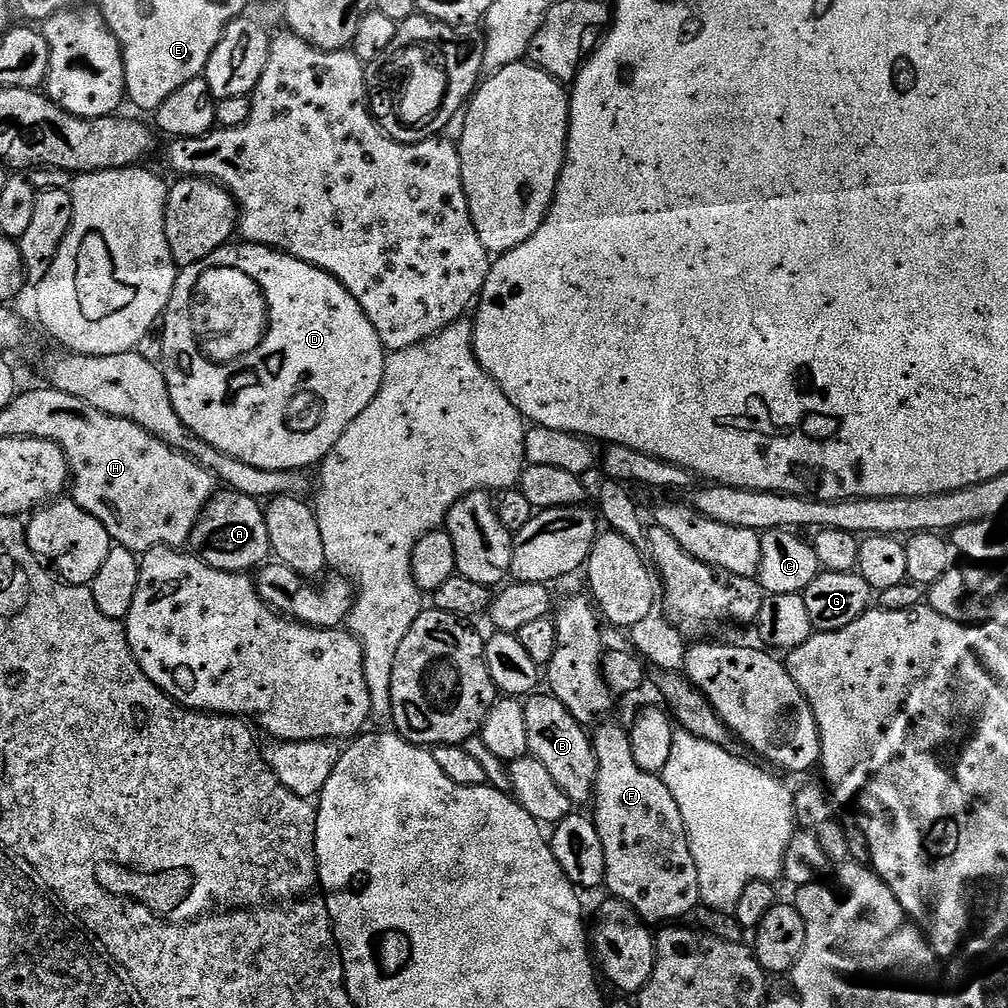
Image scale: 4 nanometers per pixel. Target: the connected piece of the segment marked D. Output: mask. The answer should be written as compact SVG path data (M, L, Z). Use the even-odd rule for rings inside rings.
M236 243L223 244L218 250L214 250L214 254L210 254L193 264L183 265L179 269L174 294L170 298L168 308L162 317L162 328L164 324L164 360L162 359L162 367L166 378L166 386L170 390L170 402L174 402L174 410L178 414L178 418L199 440L204 440L210 446L214 446L242 462L250 462L250 466L258 466L258 470L263 472L308 470L311 464L312 467L319 465L320 461L326 458L326 454L330 454L334 442L338 442L338 438L342 438L342 434L346 434L346 426L350 426L350 422L354 422L354 418L358 418L358 414L362 414L362 410L366 410L366 406L370 406L370 402L374 402L374 398L382 386L386 349L384 343L380 340L378 330L374 330L370 318L364 313L362 306L354 298L354 294L350 294L350 290L346 290L346 286L342 286L342 282L338 282L328 272L315 268L304 260L299 260L297 256L291 256L289 252L281 252L278 248L270 248L267 244ZM216 267L243 269L263 292L268 307L267 331L264 337L261 338L259 346L241 359L231 360L228 363L216 363L205 356L199 342L196 340L194 326L191 322L192 295L198 285L198 280L202 278L205 269Z

